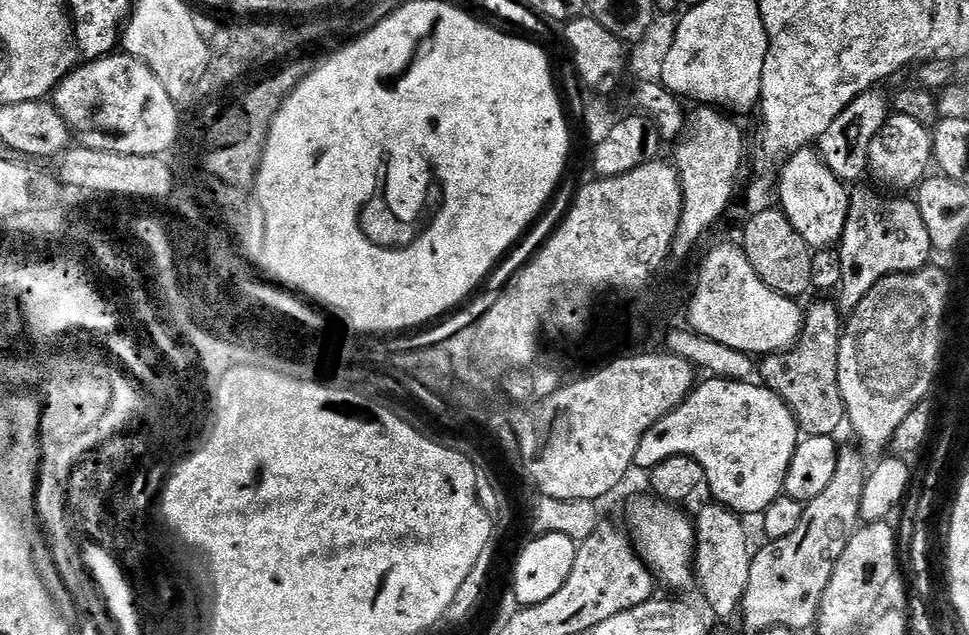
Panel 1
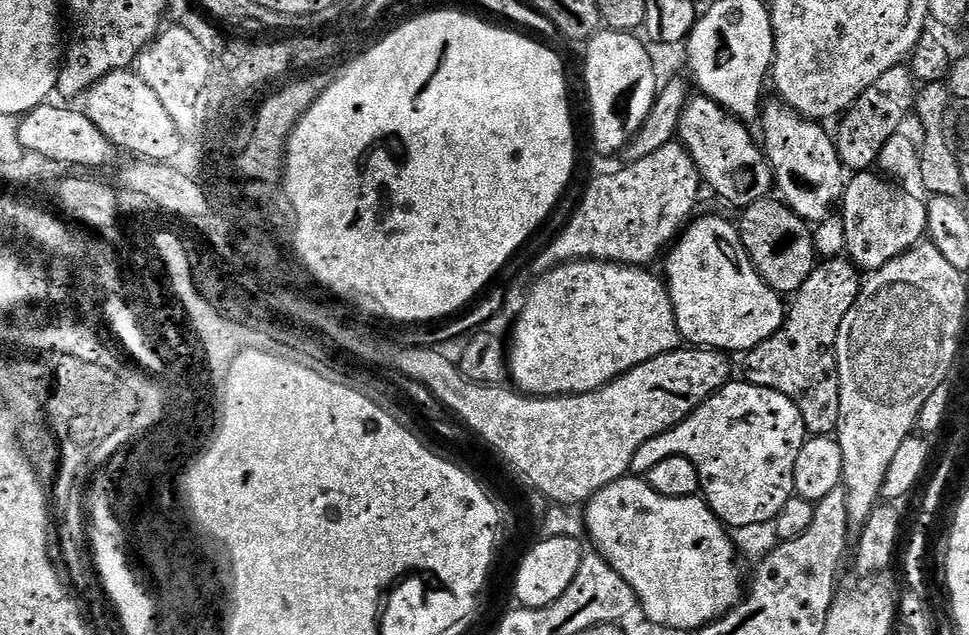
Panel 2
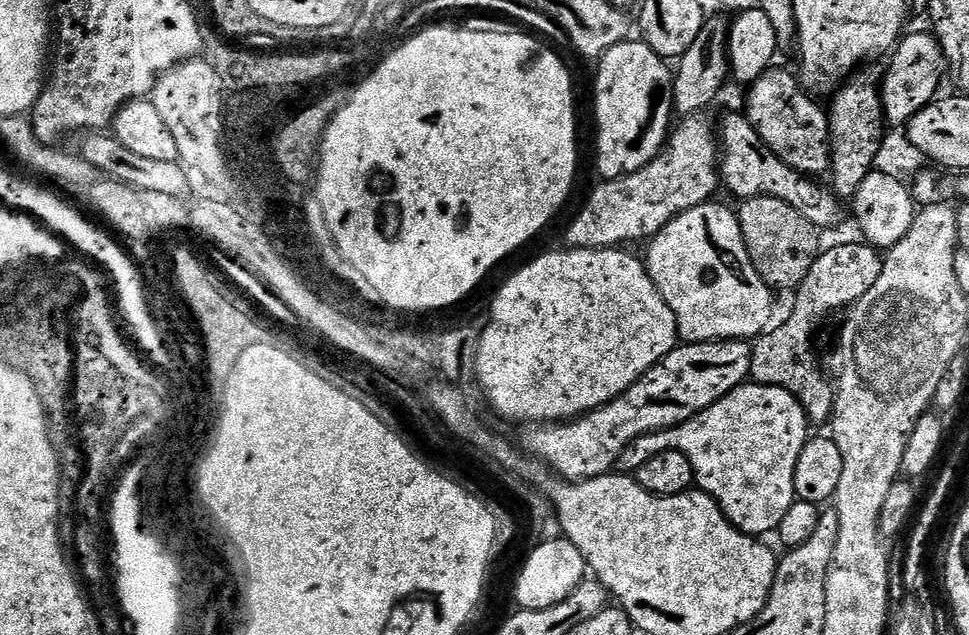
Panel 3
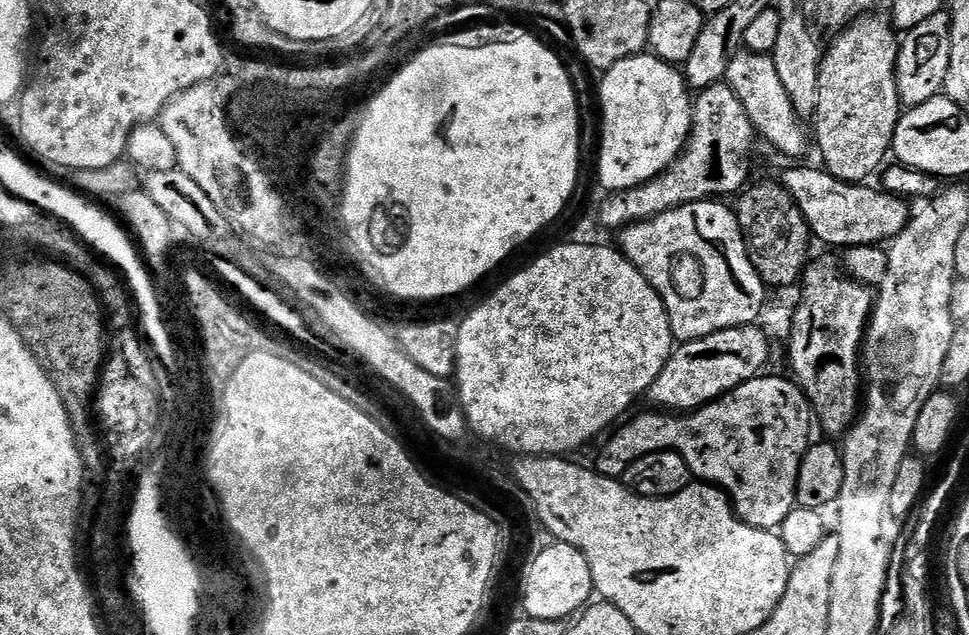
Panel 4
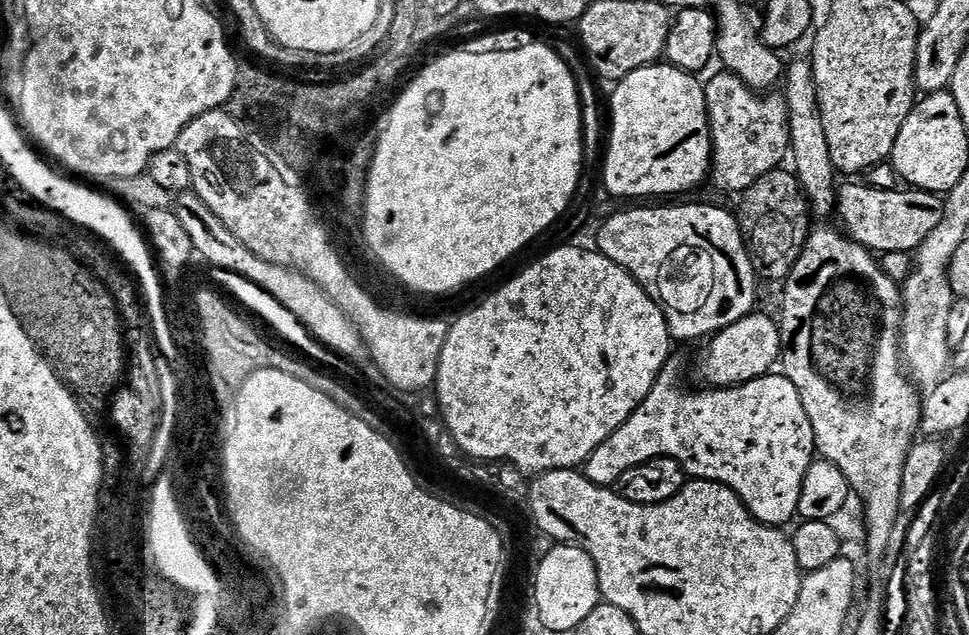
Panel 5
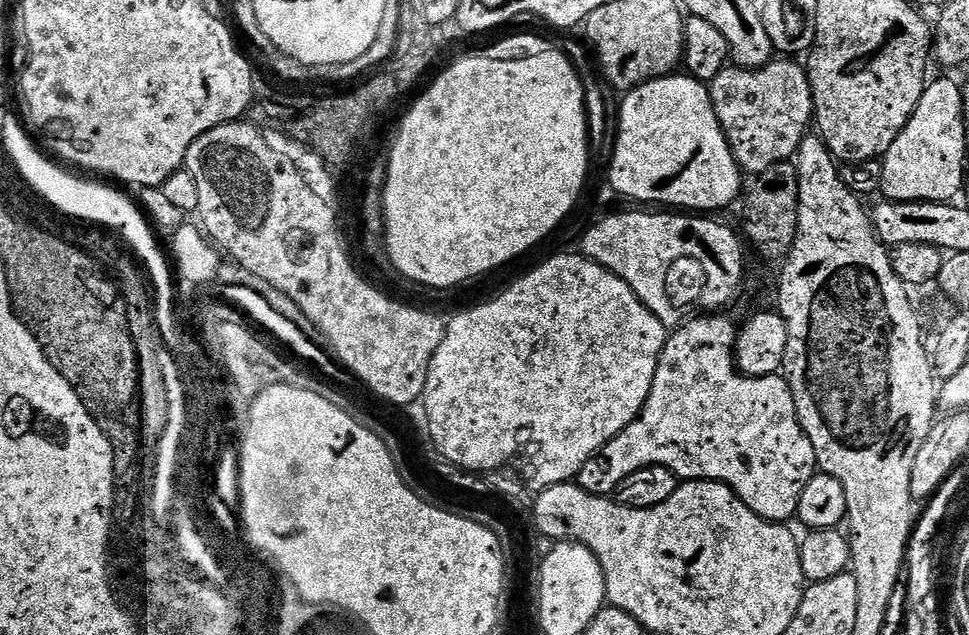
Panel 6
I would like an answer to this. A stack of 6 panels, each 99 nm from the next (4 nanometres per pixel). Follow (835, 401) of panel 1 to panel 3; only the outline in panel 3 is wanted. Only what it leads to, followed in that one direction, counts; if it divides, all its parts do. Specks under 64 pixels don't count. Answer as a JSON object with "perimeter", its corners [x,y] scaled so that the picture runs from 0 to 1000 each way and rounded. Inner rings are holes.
{"perimeter":[[[895,381],[886,383],[863,384],[860,391],[851,389],[840,413],[839,422],[832,431],[831,441],[821,454],[819,460],[821,474],[818,476],[817,487],[813,491],[813,499],[805,512],[802,509],[796,520],[789,521],[776,542],[775,597],[779,603],[803,608],[807,614],[814,617],[828,639],[828,646],[834,654],[835,663],[839,669],[853,669],[858,663],[859,641],[863,631],[863,614],[860,600],[857,597],[857,592],[854,598],[849,576],[842,569],[842,521],[849,513],[850,502],[862,485],[871,488],[880,479],[884,479],[890,469],[890,463],[894,463],[894,457],[898,457],[898,450],[902,450],[902,444],[906,444],[906,431],[910,431],[912,403],[905,392],[901,391],[899,384]]]}

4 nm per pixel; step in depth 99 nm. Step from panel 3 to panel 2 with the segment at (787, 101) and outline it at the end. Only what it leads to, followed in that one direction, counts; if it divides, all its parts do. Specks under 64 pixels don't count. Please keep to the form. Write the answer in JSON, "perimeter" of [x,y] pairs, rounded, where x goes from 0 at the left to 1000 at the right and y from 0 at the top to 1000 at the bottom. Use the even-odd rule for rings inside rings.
{"perimeter":[[[801,154],[787,165],[782,195],[788,200],[786,231],[797,265],[800,301],[805,301],[804,313],[830,348],[852,345],[854,332],[868,320],[873,288],[873,266],[867,254],[860,209],[856,203],[853,208],[849,194],[833,189]]]}

